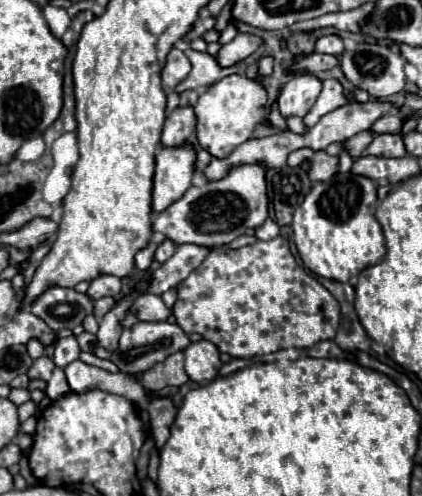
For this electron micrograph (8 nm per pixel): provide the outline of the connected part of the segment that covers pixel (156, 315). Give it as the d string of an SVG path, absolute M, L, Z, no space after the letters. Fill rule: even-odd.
M141 294L141 296L137 296L129 310L139 320L145 320L145 322L167 320L167 316L171 314L171 310L165 306L165 302L161 300L161 296L155 296L155 294Z

